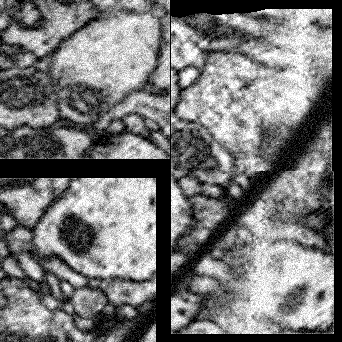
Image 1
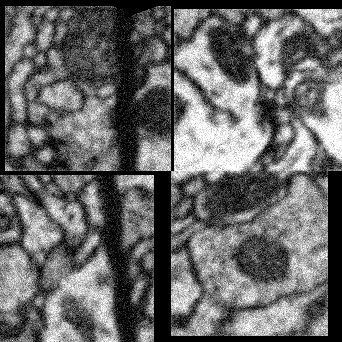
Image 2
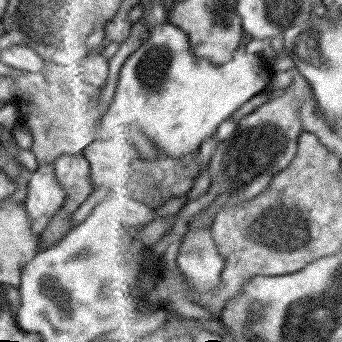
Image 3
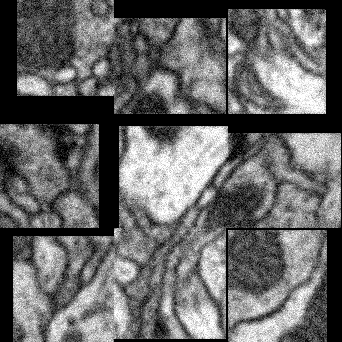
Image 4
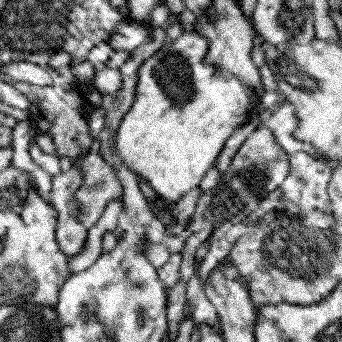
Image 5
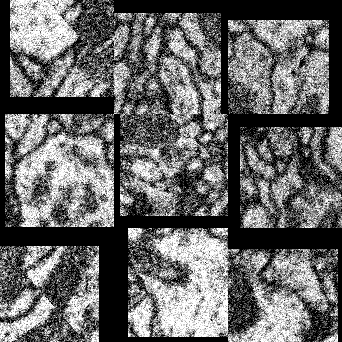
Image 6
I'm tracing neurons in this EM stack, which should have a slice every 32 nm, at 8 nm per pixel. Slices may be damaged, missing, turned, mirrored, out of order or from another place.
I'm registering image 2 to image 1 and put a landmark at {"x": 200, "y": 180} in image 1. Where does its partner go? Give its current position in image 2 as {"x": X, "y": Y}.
{"x": 200, "y": 191}

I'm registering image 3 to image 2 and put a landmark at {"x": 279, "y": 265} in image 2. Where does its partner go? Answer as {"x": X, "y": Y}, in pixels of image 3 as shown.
{"x": 302, "y": 235}

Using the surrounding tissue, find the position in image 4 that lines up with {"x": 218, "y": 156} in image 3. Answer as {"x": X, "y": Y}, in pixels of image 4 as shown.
{"x": 203, "y": 216}

